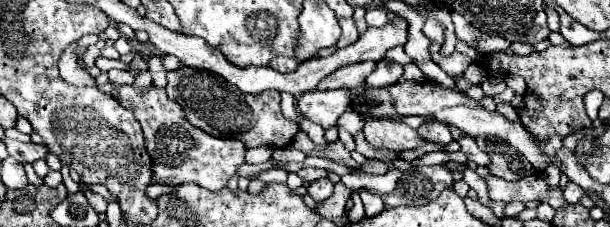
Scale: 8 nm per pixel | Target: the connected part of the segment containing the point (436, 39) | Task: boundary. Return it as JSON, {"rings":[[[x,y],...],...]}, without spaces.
{"rings":[[[428,19],[424,31],[432,43],[440,43],[440,45],[444,43],[444,29],[442,29],[442,23],[438,19]]]}

